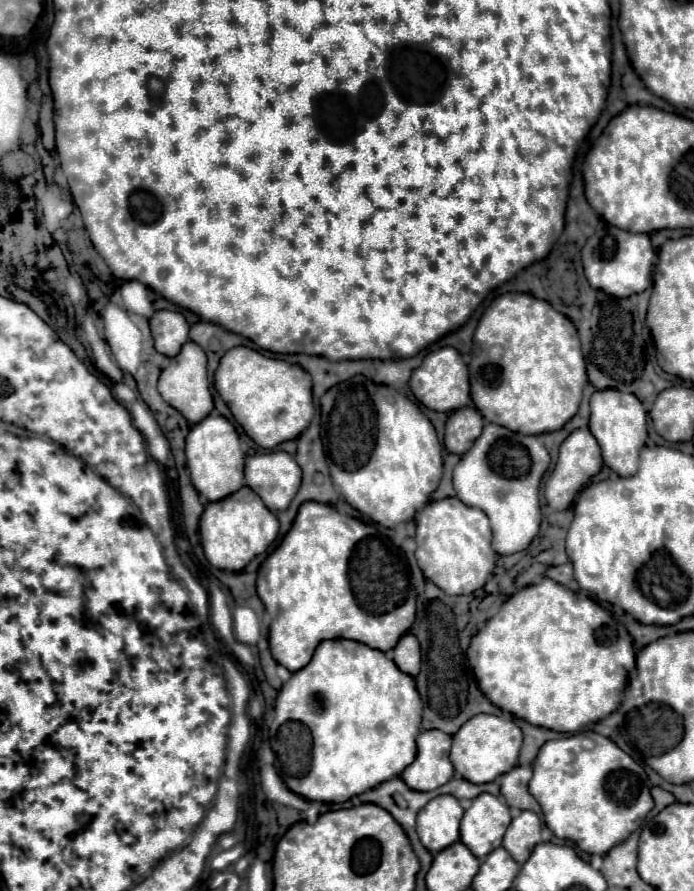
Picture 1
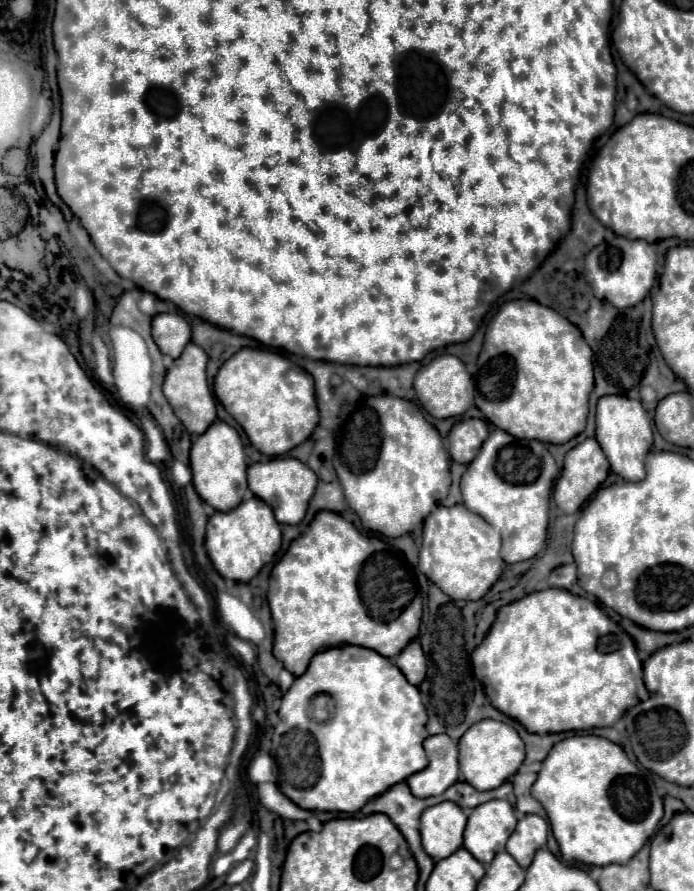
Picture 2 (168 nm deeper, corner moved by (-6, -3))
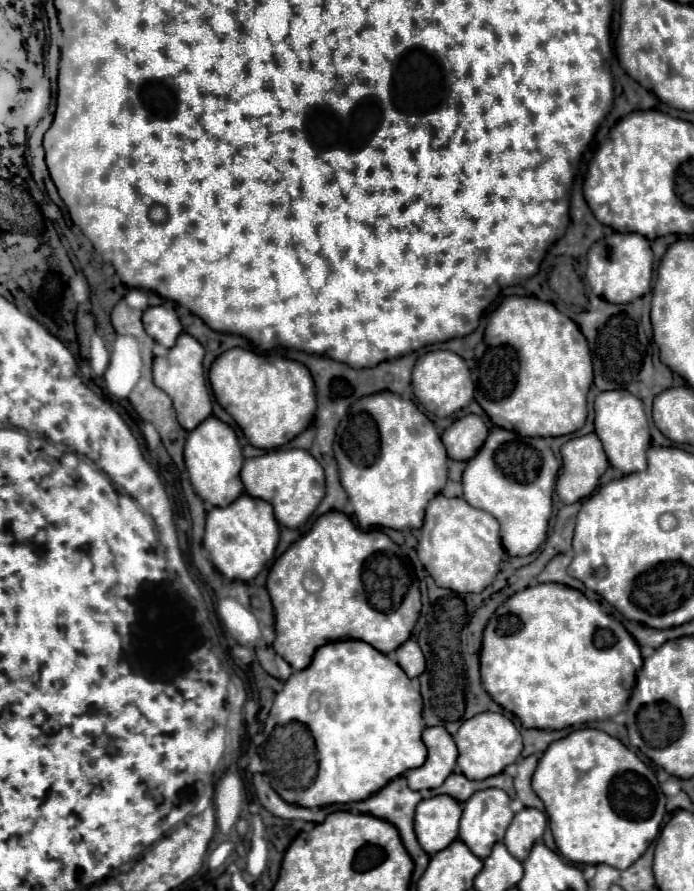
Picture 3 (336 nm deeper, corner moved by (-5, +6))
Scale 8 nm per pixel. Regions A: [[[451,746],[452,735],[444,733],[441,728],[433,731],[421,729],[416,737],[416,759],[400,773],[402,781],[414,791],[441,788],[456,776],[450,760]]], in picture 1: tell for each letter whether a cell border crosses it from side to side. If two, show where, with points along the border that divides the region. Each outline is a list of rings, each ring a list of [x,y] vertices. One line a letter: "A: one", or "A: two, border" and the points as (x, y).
A: one

